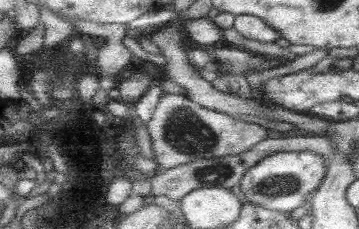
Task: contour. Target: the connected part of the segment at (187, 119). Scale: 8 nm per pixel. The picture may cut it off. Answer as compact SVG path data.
M162 94L147 122L154 159L162 172L201 158L222 158L250 150L268 138L268 129L256 123L248 123L230 115L208 110L192 102L185 95Z

